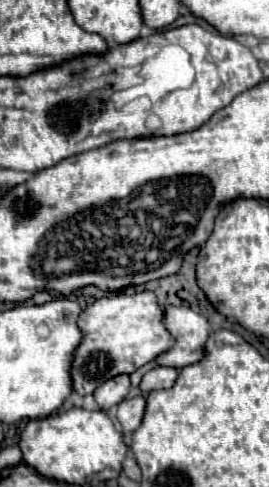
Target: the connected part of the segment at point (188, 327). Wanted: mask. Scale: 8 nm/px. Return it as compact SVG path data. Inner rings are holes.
M166 305L166 325L168 331L176 337L176 345L168 353L156 357L156 361L136 369L136 373L130 375L132 387L138 387L144 373L148 373L154 365L172 365L176 369L182 369L186 365L198 363L204 357L204 345L210 335L210 323L202 313L196 313L190 307Z

